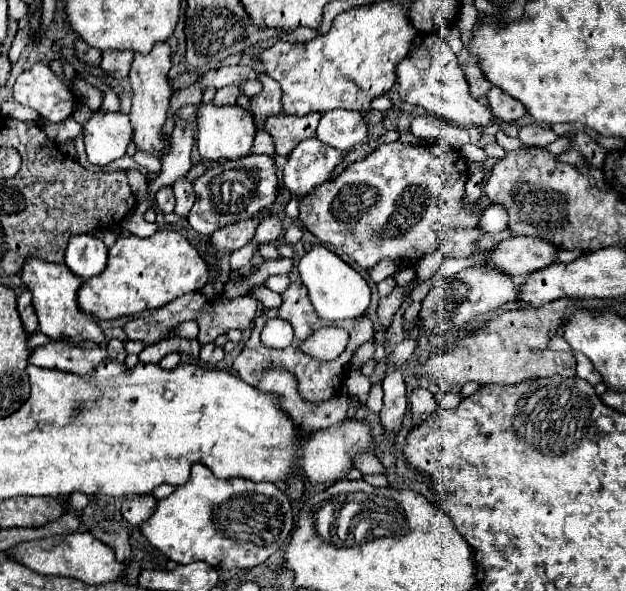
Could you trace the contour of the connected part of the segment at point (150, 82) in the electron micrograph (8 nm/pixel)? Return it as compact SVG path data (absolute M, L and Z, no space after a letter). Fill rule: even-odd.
M161 43L161 45L155 45L151 49L149 55L141 55L141 53L135 53L135 59L133 59L133 65L131 65L131 71L129 71L129 79L131 79L131 87L133 87L133 107L131 107L131 125L135 129L135 147L143 153L151 153L155 157L165 157L171 149L171 143L169 139L163 135L163 125L167 121L167 113L169 113L169 101L173 97L173 89L169 85L169 79L167 79L167 73L171 69L171 51L169 51L169 45L167 43Z

